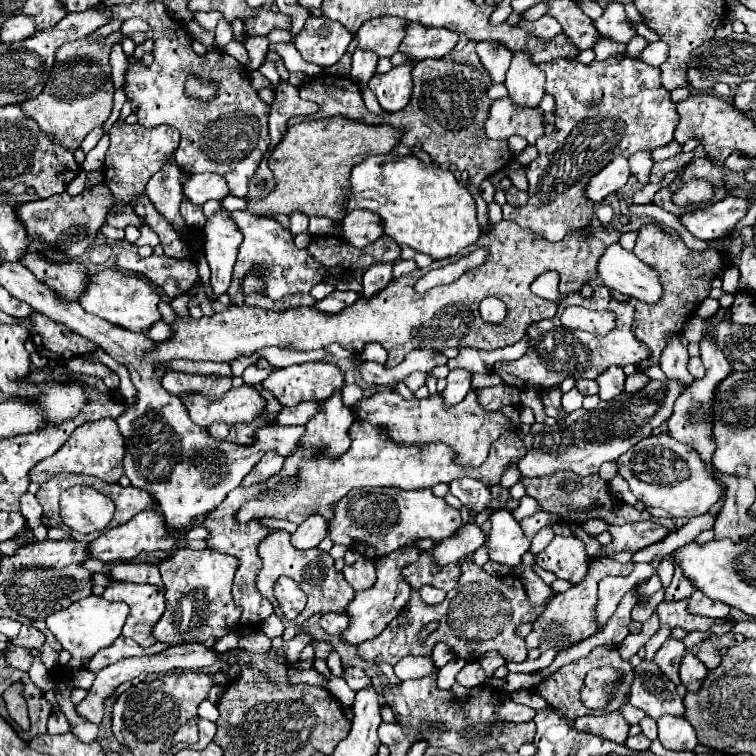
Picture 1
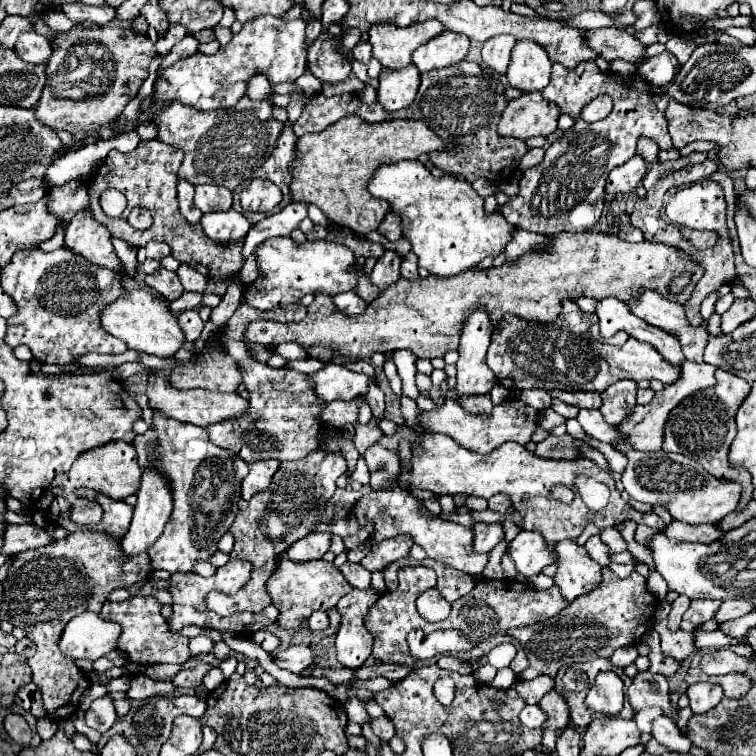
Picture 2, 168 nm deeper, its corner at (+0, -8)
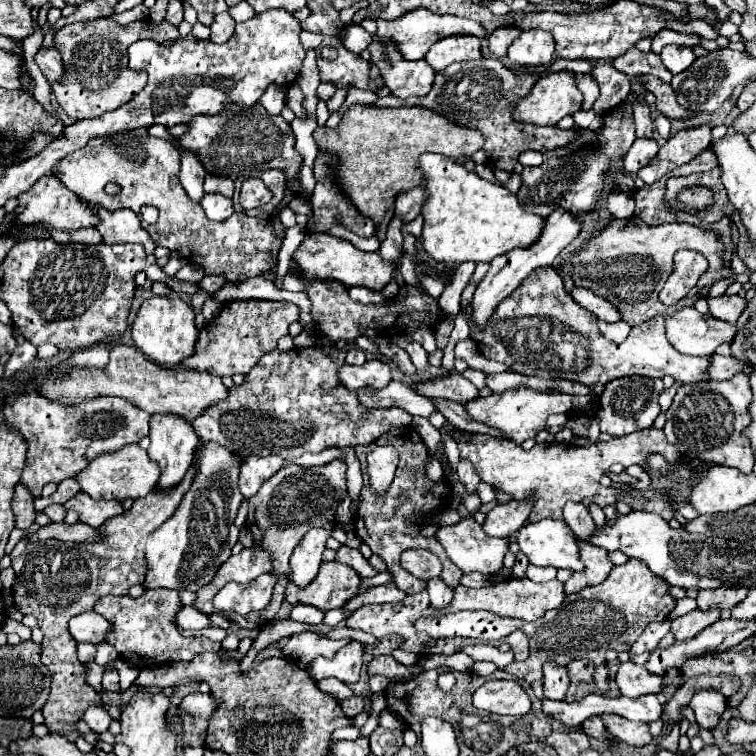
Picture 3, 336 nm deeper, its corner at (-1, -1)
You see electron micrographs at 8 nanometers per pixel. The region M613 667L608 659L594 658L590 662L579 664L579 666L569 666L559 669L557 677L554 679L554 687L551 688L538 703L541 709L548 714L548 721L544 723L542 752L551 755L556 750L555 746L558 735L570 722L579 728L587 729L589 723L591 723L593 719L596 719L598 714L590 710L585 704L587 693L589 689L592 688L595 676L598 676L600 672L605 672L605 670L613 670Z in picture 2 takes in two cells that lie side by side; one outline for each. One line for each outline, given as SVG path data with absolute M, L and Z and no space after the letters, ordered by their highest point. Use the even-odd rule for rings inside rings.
M594 658L579 666L559 669L554 679L554 687L559 694L565 697L570 710L570 721L575 726L587 729L589 723L598 716L585 704L587 693L592 688L595 676L605 670L613 670L613 667L608 659Z
M555 687L551 688L538 703L548 714L548 721L544 723L542 752L551 755L555 750L558 735L570 724L570 710L563 695Z

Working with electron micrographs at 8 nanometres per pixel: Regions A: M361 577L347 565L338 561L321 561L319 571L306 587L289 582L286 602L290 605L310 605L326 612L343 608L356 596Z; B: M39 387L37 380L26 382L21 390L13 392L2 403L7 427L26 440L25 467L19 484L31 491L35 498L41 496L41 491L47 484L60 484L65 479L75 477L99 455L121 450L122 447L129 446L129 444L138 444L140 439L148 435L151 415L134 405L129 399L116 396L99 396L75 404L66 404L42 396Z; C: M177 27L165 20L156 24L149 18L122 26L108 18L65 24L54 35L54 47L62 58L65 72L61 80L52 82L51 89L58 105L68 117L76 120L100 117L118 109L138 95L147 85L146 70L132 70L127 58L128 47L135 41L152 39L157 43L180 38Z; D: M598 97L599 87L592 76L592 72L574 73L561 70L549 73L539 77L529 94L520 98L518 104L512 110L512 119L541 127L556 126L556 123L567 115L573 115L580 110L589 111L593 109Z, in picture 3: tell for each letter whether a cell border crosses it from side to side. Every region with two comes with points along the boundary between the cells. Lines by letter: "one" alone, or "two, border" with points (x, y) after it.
A: one
B: one
C: one
D: two, border (571, 72), (570, 74), (575, 82), (575, 86), (582, 95), (581, 109)

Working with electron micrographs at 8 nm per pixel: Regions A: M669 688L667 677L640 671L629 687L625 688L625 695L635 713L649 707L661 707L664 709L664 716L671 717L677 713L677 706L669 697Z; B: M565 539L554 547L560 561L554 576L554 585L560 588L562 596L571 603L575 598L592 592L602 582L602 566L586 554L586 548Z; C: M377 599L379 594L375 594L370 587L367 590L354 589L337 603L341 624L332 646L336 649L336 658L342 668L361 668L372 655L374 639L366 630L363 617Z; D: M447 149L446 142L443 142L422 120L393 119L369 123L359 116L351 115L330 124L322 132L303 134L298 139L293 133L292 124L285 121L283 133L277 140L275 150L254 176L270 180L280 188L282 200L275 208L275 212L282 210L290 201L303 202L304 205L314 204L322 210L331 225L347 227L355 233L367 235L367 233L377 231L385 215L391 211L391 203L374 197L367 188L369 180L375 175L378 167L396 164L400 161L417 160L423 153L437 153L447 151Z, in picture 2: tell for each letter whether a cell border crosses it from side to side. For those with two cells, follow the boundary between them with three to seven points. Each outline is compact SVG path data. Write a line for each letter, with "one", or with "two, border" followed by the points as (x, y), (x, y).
A: one
B: one
C: one
D: two, border (297, 139), (295, 141), (294, 157), (291, 162), (292, 178), (289, 184), (292, 200)

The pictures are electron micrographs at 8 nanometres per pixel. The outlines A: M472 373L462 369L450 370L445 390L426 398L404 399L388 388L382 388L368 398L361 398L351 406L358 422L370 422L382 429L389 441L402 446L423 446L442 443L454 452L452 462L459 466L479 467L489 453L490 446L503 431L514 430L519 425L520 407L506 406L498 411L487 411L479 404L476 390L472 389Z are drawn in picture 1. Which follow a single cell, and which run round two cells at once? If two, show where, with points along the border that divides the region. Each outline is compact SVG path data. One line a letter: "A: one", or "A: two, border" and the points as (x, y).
A: two, border (471, 388), (460, 401), (446, 410), (441, 406), (441, 393)

